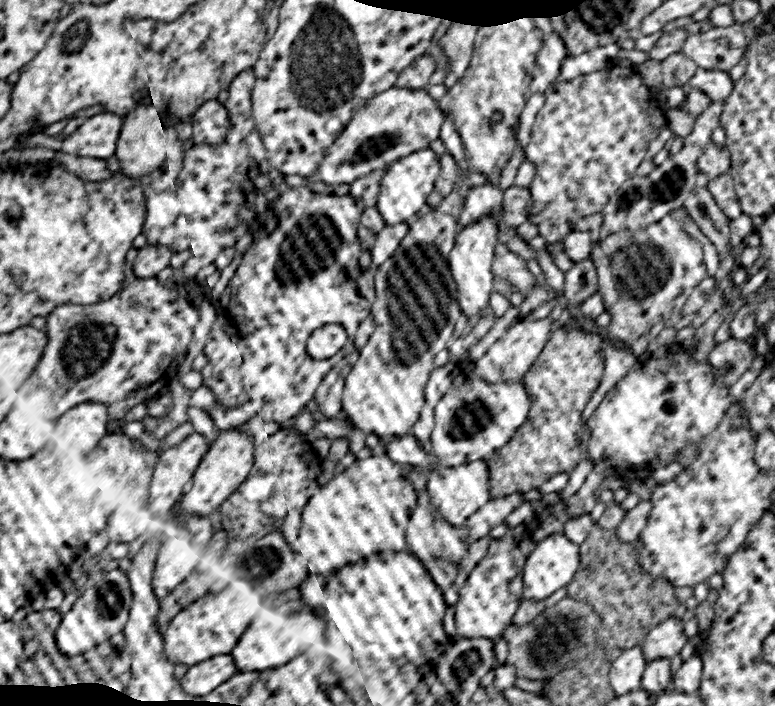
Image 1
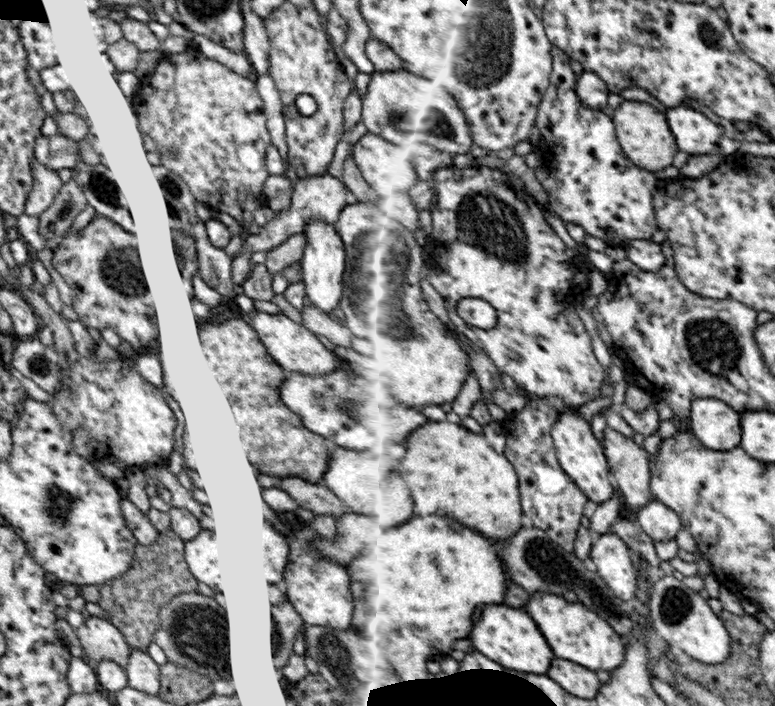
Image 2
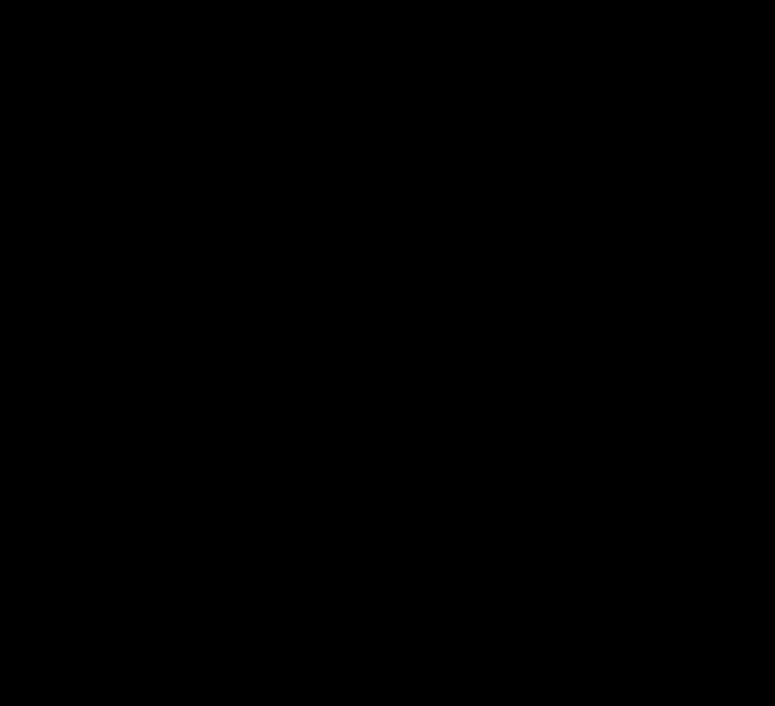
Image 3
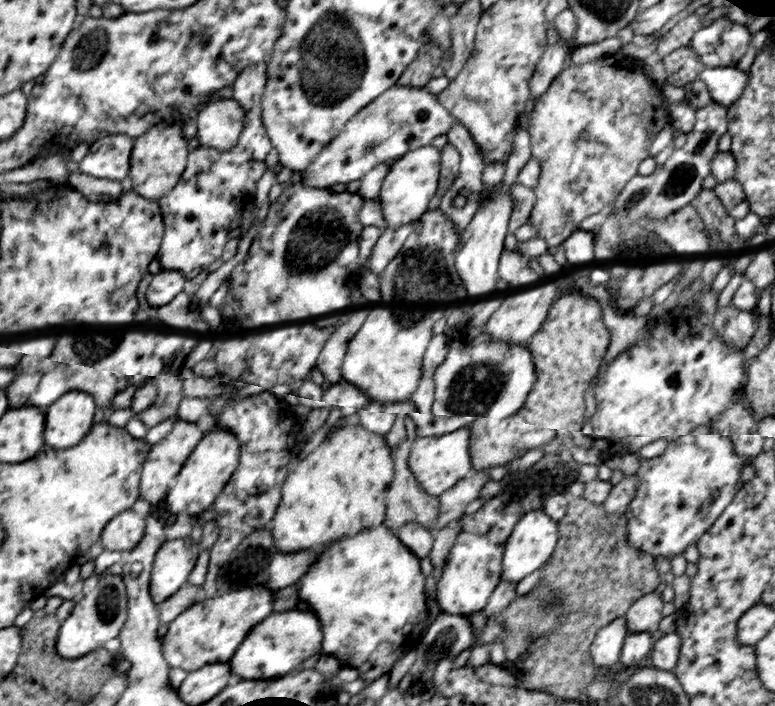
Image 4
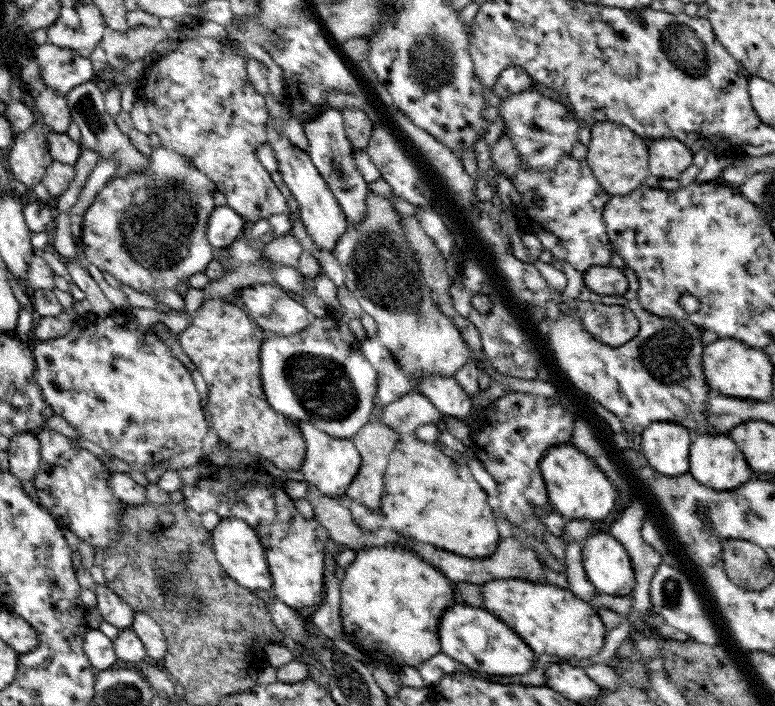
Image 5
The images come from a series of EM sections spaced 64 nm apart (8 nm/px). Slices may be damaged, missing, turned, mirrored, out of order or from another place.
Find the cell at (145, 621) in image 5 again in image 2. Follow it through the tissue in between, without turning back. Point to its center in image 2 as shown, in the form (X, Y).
(143, 673)

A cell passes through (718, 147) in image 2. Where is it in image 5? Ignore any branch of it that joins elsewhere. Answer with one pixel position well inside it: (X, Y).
(669, 157)

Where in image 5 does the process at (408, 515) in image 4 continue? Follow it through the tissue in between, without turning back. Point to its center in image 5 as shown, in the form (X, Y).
(375, 442)

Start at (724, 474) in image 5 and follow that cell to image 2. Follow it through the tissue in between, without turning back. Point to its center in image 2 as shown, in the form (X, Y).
(765, 435)

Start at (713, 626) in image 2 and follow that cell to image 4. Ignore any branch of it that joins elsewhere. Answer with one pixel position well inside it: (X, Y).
(99, 616)

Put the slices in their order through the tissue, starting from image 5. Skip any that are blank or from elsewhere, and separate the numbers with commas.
5, 4, 1, 2

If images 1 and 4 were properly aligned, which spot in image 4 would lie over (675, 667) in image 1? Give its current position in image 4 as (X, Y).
(654, 646)

